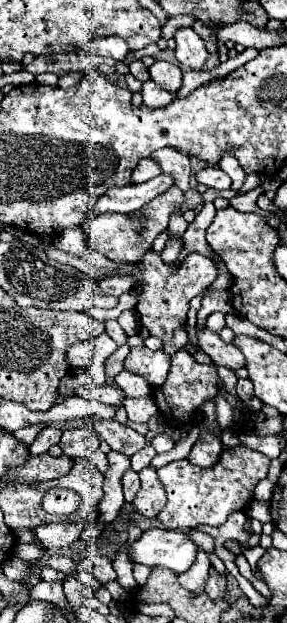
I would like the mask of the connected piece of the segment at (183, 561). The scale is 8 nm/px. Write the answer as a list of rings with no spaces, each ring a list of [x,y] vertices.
[[[149,528],[133,544],[101,546],[97,550],[97,556],[103,556],[113,562],[121,550],[127,550],[129,560],[135,564],[145,564],[151,568],[165,566],[175,572],[189,570],[197,556],[197,546],[185,532],[167,528]]]

